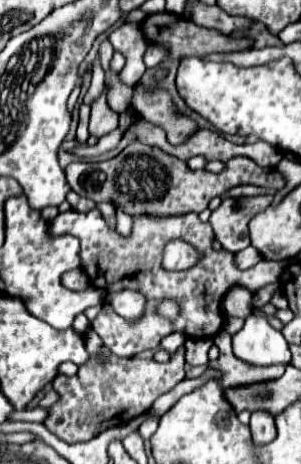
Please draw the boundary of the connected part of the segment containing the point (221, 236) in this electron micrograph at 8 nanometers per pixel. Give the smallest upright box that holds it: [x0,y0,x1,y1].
[210,196,270,252]

